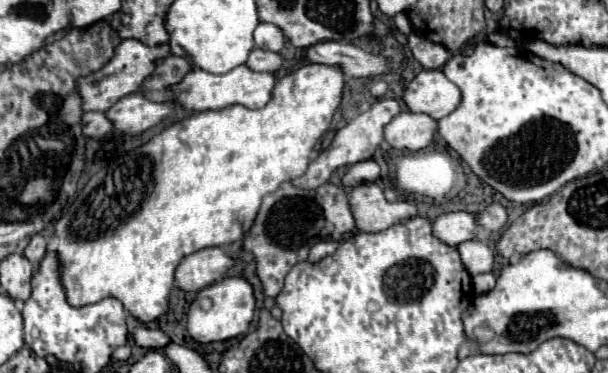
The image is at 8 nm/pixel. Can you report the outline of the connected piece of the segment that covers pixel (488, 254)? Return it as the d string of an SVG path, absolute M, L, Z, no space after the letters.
M466 241L458 245L458 253L462 257L462 263L470 275L488 273L494 267L494 251L480 241Z

